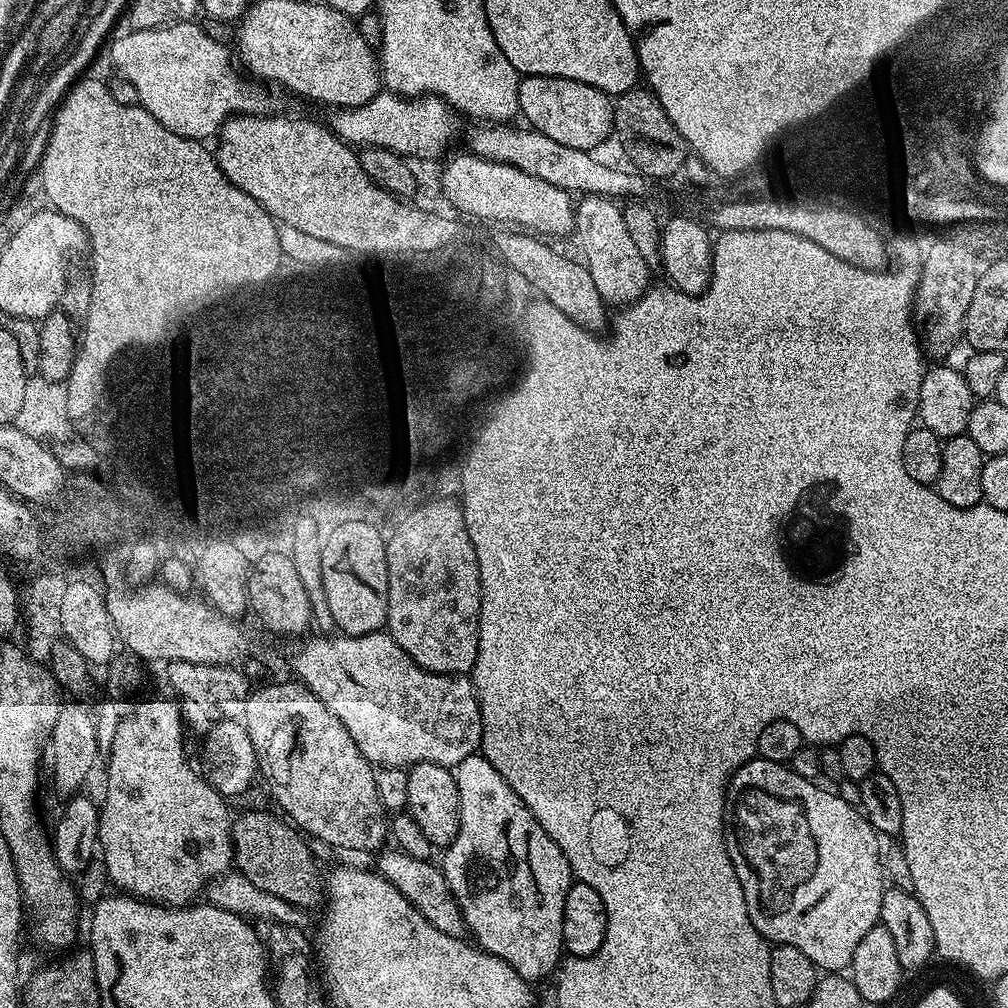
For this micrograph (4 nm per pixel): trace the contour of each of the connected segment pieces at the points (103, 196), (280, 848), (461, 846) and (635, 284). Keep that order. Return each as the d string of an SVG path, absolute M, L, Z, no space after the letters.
M80 78L73 83L63 97L62 103L54 112L51 121L51 132L49 142L45 146L44 155L38 165L40 172L40 184L48 195L47 202L53 209L62 215L69 216L84 227L88 236L90 253L92 252L92 276L90 275L90 314L83 321L82 333L86 336L87 349L83 360L78 365L72 365L71 385L71 409L72 413L86 413L96 405L101 389L104 385L105 365L108 365L109 357L113 356L117 349L124 348L126 344L137 341L148 341L149 343L164 336L168 329L172 328L176 320L183 315L184 311L199 308L202 304L222 296L231 288L240 284L249 284L253 281L263 280L272 272L282 260L280 254L280 236L276 233L277 221L272 215L258 203L250 194L246 194L238 186L229 182L224 175L224 169L219 163L212 161L212 156L207 152L205 145L199 140L184 140L178 134L166 130L158 118L154 118L144 108L132 102L125 102L116 98L116 93L111 87L107 88L100 80L84 80Z
M244 812L233 819L232 854L235 871L250 878L258 890L266 890L266 894L278 894L296 908L319 909L326 884L316 865L318 857L309 841L287 819L276 816L268 812Z
M483 754L467 756L454 769L460 795L460 825L454 842L443 849L442 871L460 907L465 929L483 952L502 958L517 974L529 982L555 973L564 952L562 914L566 894L572 889L574 877L566 854L558 850L558 842L542 830L530 814L526 802L514 794L510 782L502 778Z
M583 195L576 205L576 235L581 257L600 296L609 305L626 306L647 291L651 271L628 234L623 209L615 204L611 197Z

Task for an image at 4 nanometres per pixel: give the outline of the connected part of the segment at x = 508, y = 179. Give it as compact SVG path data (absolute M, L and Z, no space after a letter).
M468 152L461 156L453 155L452 168L448 168L448 173L442 176L448 192L452 192L452 200L456 200L460 208L468 208L468 212L480 212L480 216L520 220L520 224L532 224L535 228L563 230L564 224L568 224L568 204L564 204L564 199L569 193L563 192L558 186L550 186L550 182L542 182L542 178L534 178L503 160L490 158L484 164L487 156Z

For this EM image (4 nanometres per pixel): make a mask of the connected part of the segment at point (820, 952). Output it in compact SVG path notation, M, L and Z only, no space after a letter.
M753 758L748 760L728 780L726 795L724 797L724 841L726 850L730 854L730 862L738 874L738 882L742 882L742 894L746 898L746 910L750 914L750 922L762 934L764 939L773 945L785 944L795 946L810 958L810 962L816 964L817 969L828 974L840 974L851 965L854 958L854 949L858 942L876 924L880 923L880 911L882 910L882 898L886 889L885 868L882 863L881 837L872 828L872 823L864 817L855 803L843 800L824 788L819 788L819 783L802 778L793 772L791 767L784 764L775 764L769 760Z

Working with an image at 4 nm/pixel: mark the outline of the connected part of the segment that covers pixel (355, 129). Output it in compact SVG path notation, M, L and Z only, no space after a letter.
M381 90L370 102L357 108L342 108L331 113L330 127L345 144L349 146L367 146L384 148L388 152L396 152L399 156L413 158L417 161L434 160L443 157L448 152L448 143L456 136L457 113L453 111L447 99L444 98L401 98L394 92Z

